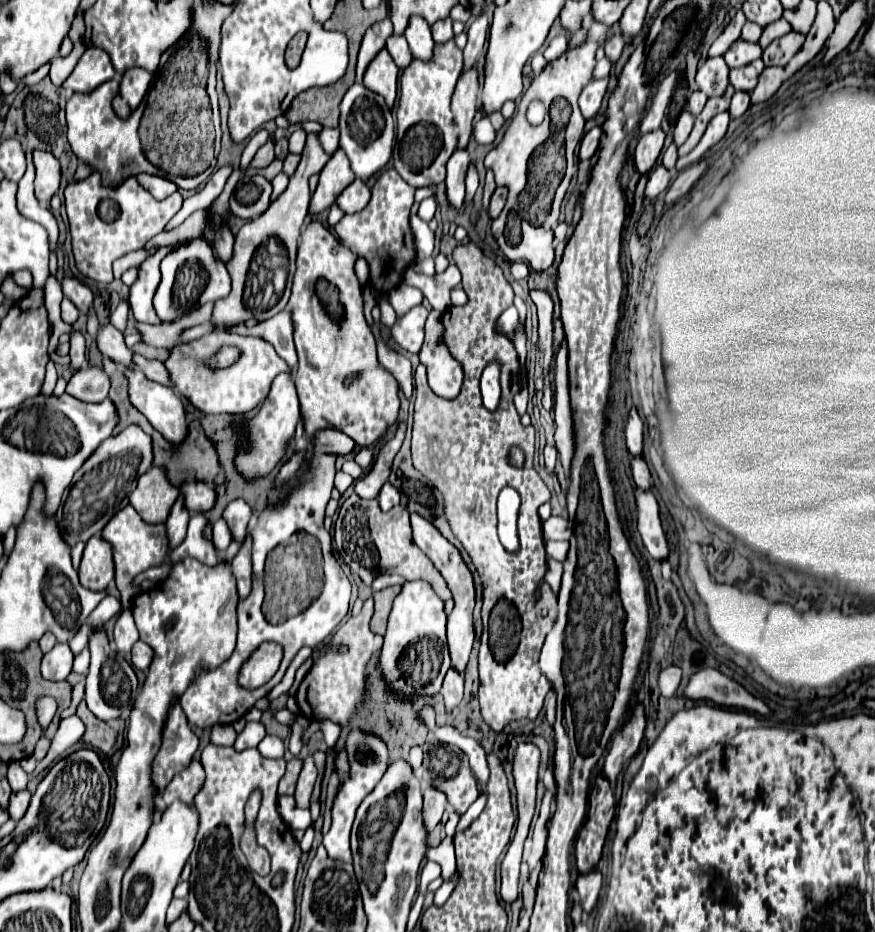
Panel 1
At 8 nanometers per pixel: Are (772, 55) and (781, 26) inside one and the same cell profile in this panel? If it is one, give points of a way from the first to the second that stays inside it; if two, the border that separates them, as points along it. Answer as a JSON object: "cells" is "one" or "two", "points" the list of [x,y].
{"cells":"two","points":[[764,50],[773,41],[775,41],[775,39],[780,39],[781,37],[783,37],[783,35],[787,35],[787,33],[790,33],[792,30]]}

